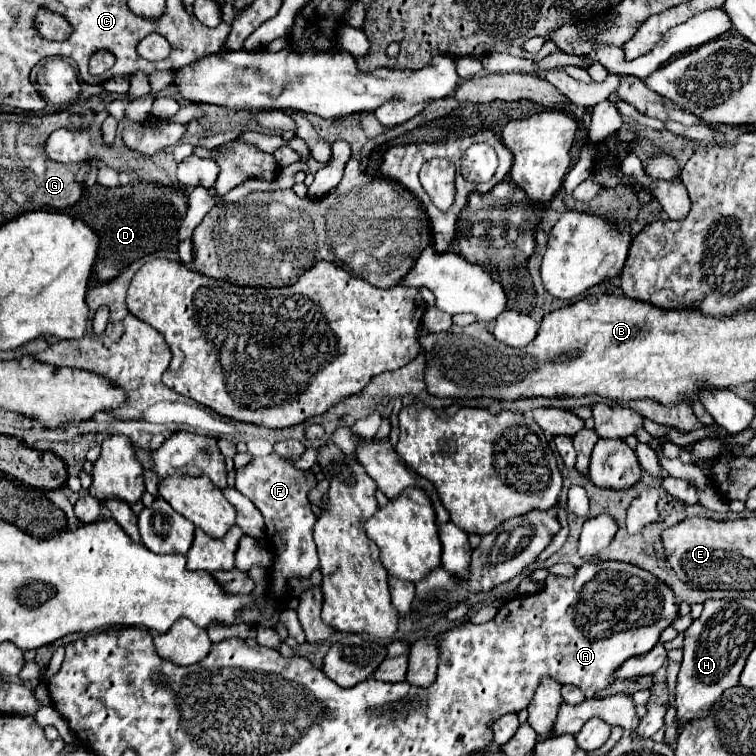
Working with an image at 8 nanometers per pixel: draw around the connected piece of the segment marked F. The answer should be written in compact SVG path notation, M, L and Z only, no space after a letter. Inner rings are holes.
M275 453L265 457L255 457L247 467L237 469L235 489L243 493L247 499L251 499L265 519L267 543L271 543L275 557L269 595L273 597L277 607L283 607L283 603L287 601L287 579L309 577L319 567L319 557L313 541L313 525L317 517L307 499L309 491L315 485L317 481L311 473L295 469L289 461L283 461Z

